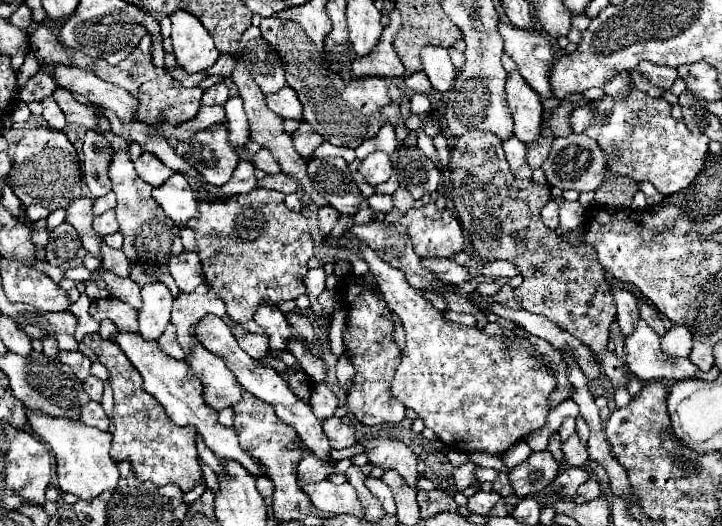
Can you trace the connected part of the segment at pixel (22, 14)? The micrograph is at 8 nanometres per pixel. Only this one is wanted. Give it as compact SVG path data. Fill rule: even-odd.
M21 3L19 9L17 9L17 13L11 15L11 21L15 21L15 25L19 25L19 29L27 31L27 27L29 27L31 21L33 21L33 11L31 11L31 7L29 7L27 3Z

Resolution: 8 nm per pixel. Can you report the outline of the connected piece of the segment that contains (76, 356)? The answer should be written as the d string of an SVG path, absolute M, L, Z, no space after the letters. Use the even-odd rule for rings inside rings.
M63 351L63 353L59 353L59 357L61 357L61 361L63 361L63 363L67 363L67 365L71 365L71 367L73 367L77 379L85 381L85 379L89 377L91 361L87 356L83 355L81 351L75 351L75 353Z

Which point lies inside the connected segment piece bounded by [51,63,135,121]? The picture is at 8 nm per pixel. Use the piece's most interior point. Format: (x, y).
(74, 79)

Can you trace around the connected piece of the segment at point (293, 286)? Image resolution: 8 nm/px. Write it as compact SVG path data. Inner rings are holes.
M253 189L245 195L233 195L223 201L199 201L199 219L191 219L187 225L195 231L197 255L203 265L205 285L211 287L225 303L227 315L235 323L247 323L257 313L261 301L279 305L281 301L293 301L299 295L309 295L305 287L305 275L309 271L307 261L313 257L313 239L307 227L307 219L285 207L283 193L269 189Z

